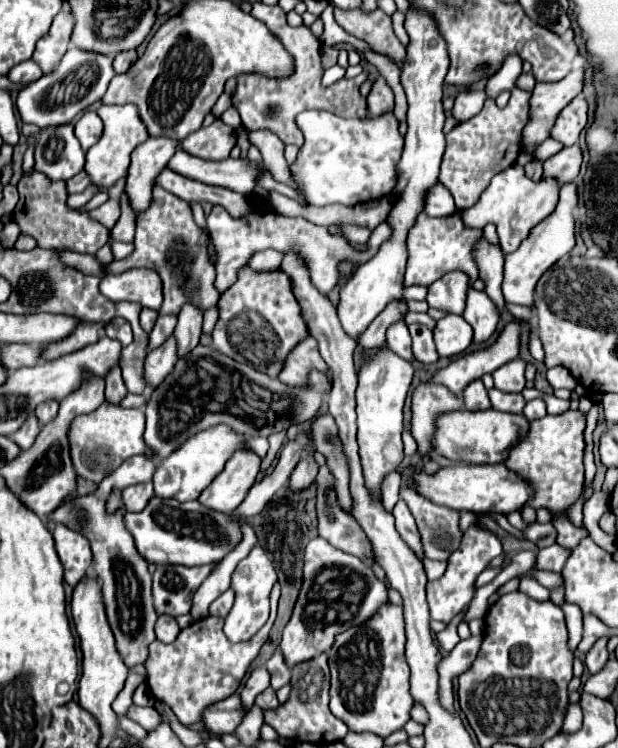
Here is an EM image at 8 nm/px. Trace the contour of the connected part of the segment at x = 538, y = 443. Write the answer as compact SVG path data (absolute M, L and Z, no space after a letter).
M566 410L564 414L558 416L544 416L540 420L534 420L530 424L530 438L522 440L522 444L518 444L518 448L514 448L514 452L510 452L510 460L506 460L506 466L514 472L518 472L522 478L532 480L534 484L534 500L532 500L532 508L540 508L546 506L548 510L554 512L554 526L558 528L558 536L560 536L560 528L564 528L562 524L570 522L564 516L564 510L580 496L582 492L582 484L584 484L584 466L582 466L582 452L584 452L584 428L586 428L586 414L580 410Z

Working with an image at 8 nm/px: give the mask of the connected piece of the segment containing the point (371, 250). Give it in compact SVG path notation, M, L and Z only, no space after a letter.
M254 202L254 216L250 216L250 220L234 220L232 216L228 216L228 212L224 208L214 206L210 216L208 216L208 228L210 228L210 236L212 242L216 246L218 252L218 264L216 264L216 284L218 288L230 288L236 280L236 270L246 266L248 258L258 252L258 250L266 250L266 248L274 248L278 252L288 252L288 250L298 250L308 266L310 266L310 274L312 274L312 282L314 286L328 294L332 292L338 284L346 284L348 278L340 276L340 264L348 262L354 266L352 274L370 260L370 256L374 256L380 246L390 240L390 226L386 226L386 222L382 222L380 226L376 226L372 230L372 236L368 240L368 250L366 252L356 252L344 238L340 236L332 236L328 234L328 230L324 226L316 226L304 218L286 218L280 214L272 214L272 212L264 212L260 210L260 206Z

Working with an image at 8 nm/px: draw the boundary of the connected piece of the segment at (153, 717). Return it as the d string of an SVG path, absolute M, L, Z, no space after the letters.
M132 706L128 712L128 718L138 722L142 728L146 728L148 732L156 730L162 724L162 716L154 710L154 708L140 708L140 706Z

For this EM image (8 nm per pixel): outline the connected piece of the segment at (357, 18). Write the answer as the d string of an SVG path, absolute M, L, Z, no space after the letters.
M334 6L336 22L356 38L370 44L370 48L378 54L390 56L394 62L402 62L406 56L406 48L400 44L392 30L392 18L382 10L374 10L370 14L358 10L342 10Z

